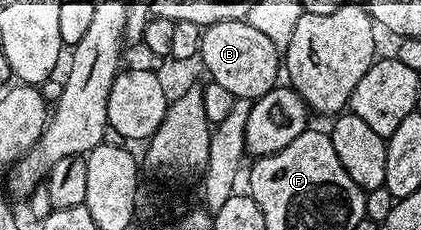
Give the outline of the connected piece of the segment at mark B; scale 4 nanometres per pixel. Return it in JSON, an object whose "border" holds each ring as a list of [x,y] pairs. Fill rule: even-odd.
{"border":[[[248,19],[215,22],[208,25],[201,34],[199,57],[204,71],[207,73],[207,76],[209,74],[208,79],[212,83],[231,90],[231,94],[236,99],[248,100],[250,102],[259,99],[263,94],[267,94],[272,88],[278,87],[277,71],[280,73],[283,68],[282,53],[271,42],[271,38],[267,38],[261,31],[255,30],[255,26],[251,26]]]}

